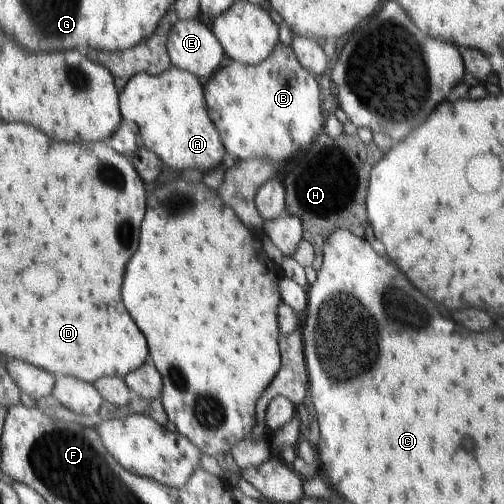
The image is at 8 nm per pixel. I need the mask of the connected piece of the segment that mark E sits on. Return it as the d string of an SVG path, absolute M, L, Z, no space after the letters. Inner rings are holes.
M198 19L177 22L168 36L167 52L171 65L202 78L204 82L227 60L212 30Z

